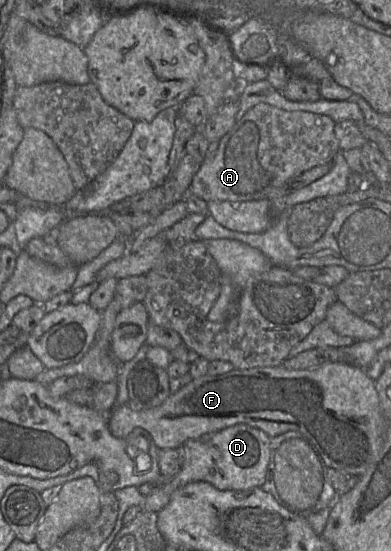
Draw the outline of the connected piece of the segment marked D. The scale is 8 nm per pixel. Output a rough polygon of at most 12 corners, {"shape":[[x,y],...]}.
{"shape":[[236,424],[183,444],[171,480],[143,510],[160,511],[196,481],[220,490],[261,487],[270,439]]}

